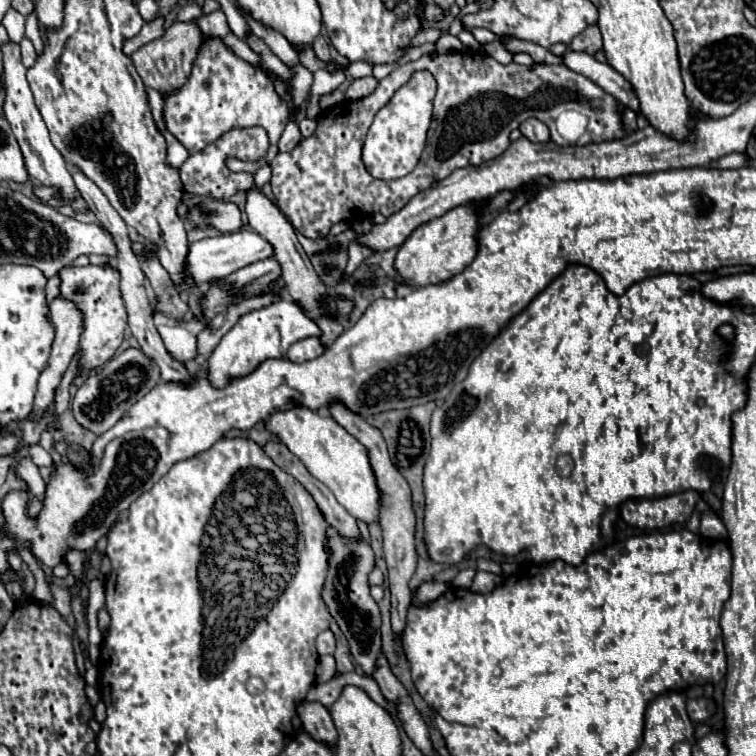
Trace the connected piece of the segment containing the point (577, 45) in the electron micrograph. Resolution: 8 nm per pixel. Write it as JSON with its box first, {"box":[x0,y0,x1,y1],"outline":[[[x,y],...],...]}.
{"box":[571,25,603,55],"outline":[[[589,25],[583,33],[579,33],[573,41],[571,41],[571,49],[573,51],[583,51],[593,55],[597,49],[601,49],[603,39],[599,37],[599,27],[597,25]]]}

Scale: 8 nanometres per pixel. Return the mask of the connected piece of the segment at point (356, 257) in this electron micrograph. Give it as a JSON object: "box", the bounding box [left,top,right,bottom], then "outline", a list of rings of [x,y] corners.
{"box":[342,241,375,279],"outline":[[[352,241],[348,246],[348,262],[347,266],[344,269],[342,277],[348,279],[356,268],[368,257],[373,255],[375,252],[371,249],[362,246],[357,241]]]}

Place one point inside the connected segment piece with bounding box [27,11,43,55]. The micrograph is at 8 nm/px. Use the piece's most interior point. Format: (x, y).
(32, 22)

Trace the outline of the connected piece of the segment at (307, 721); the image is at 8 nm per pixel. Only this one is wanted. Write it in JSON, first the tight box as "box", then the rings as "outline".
{"box":[297,703,339,747],"outline":[[[301,703],[297,707],[297,713],[303,721],[303,729],[309,731],[309,735],[315,741],[325,743],[329,747],[335,747],[335,741],[339,735],[337,735],[337,729],[331,721],[327,707],[323,707],[321,703]]]}

